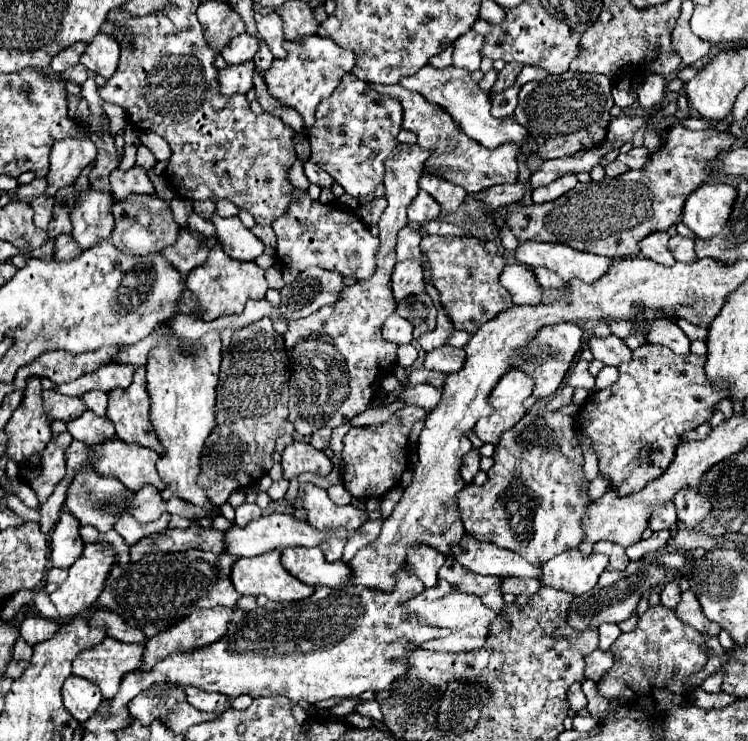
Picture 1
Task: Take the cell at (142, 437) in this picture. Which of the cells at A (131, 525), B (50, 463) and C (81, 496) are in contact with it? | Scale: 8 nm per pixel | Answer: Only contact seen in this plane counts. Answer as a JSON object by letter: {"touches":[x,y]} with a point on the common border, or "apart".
{"A":"apart","B":"apart","C":"apart"}

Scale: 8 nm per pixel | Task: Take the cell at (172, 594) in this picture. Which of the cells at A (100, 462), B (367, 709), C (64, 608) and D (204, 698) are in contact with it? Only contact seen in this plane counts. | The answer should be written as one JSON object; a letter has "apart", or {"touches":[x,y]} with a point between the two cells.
{"A":"apart","B":"apart","C":{"touches":[104,583]},"D":"apart"}

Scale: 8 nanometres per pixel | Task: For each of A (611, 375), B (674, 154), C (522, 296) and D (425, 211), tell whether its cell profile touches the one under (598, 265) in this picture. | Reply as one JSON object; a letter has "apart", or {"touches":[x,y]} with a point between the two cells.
{"A":"apart","B":{"touches":[567,245]},"C":{"touches":[525,265]},"D":"apart"}

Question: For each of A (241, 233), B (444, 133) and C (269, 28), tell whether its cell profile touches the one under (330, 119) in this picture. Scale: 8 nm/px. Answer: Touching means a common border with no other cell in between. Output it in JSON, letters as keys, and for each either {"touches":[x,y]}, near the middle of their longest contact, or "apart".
{"A":"apart","B":{"touches":[394,97]},"C":"apart"}

